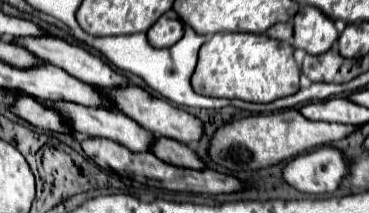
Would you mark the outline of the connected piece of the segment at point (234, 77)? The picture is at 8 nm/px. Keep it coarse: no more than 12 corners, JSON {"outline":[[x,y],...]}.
{"outline":[[214,34],[192,88],[270,102],[298,92],[288,42]]}

